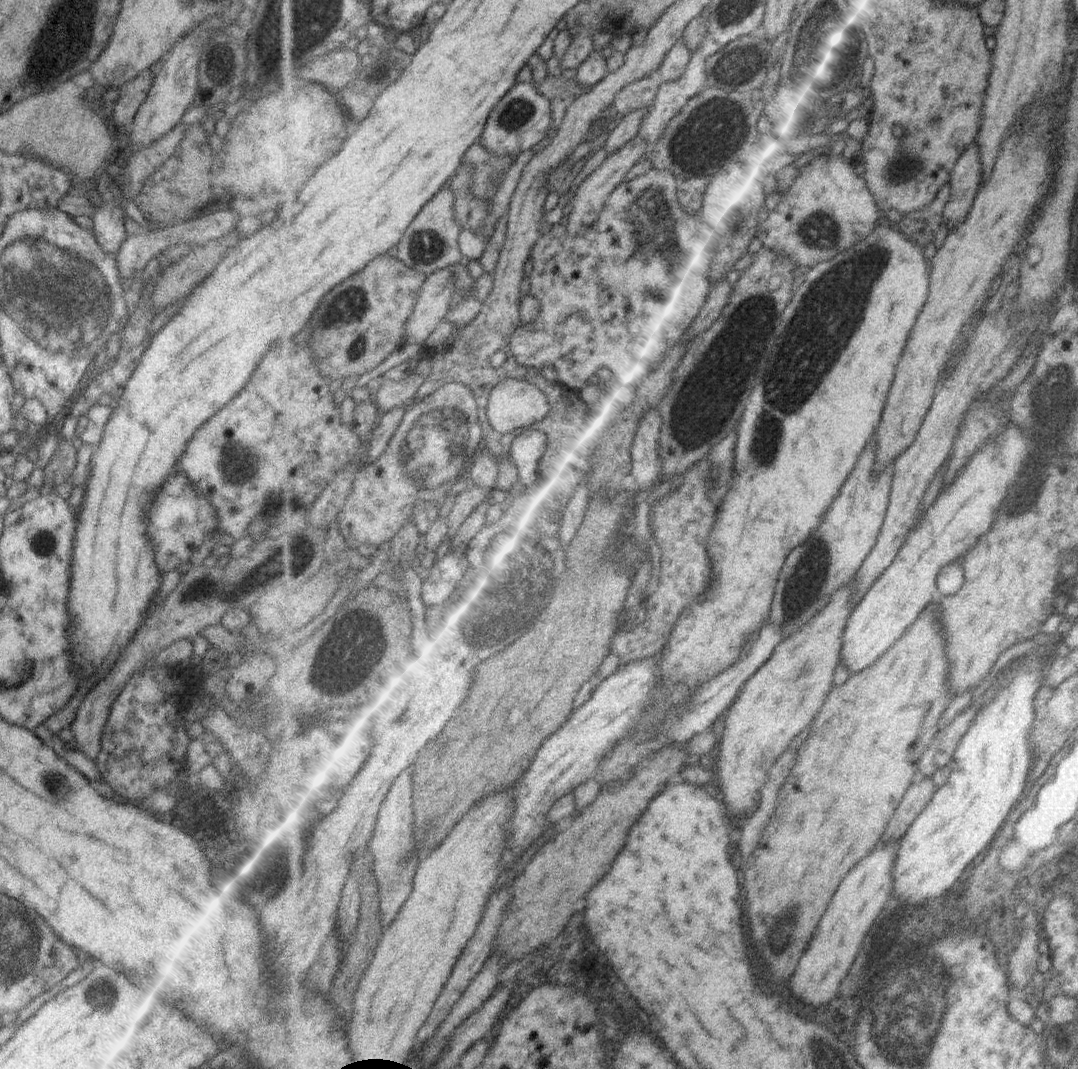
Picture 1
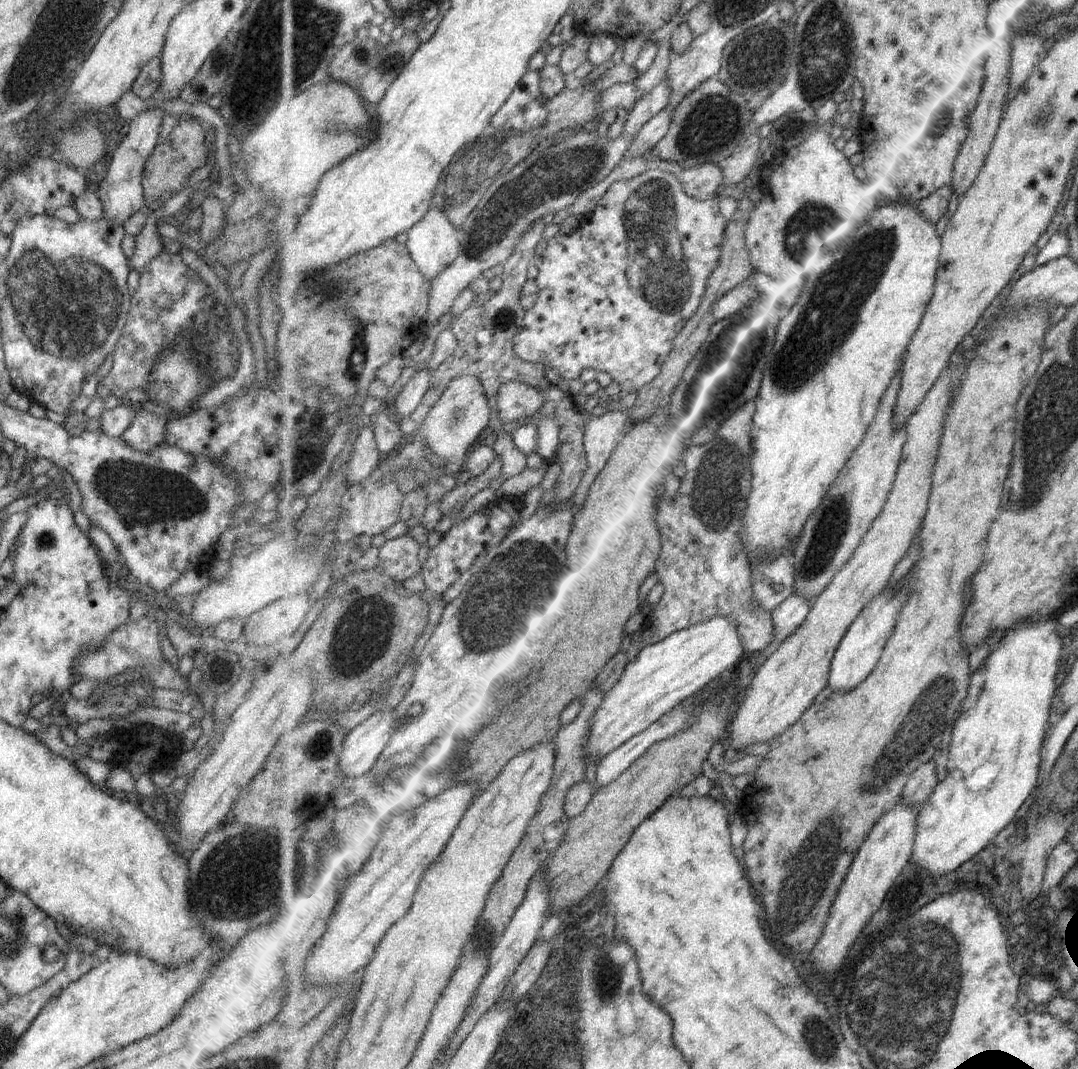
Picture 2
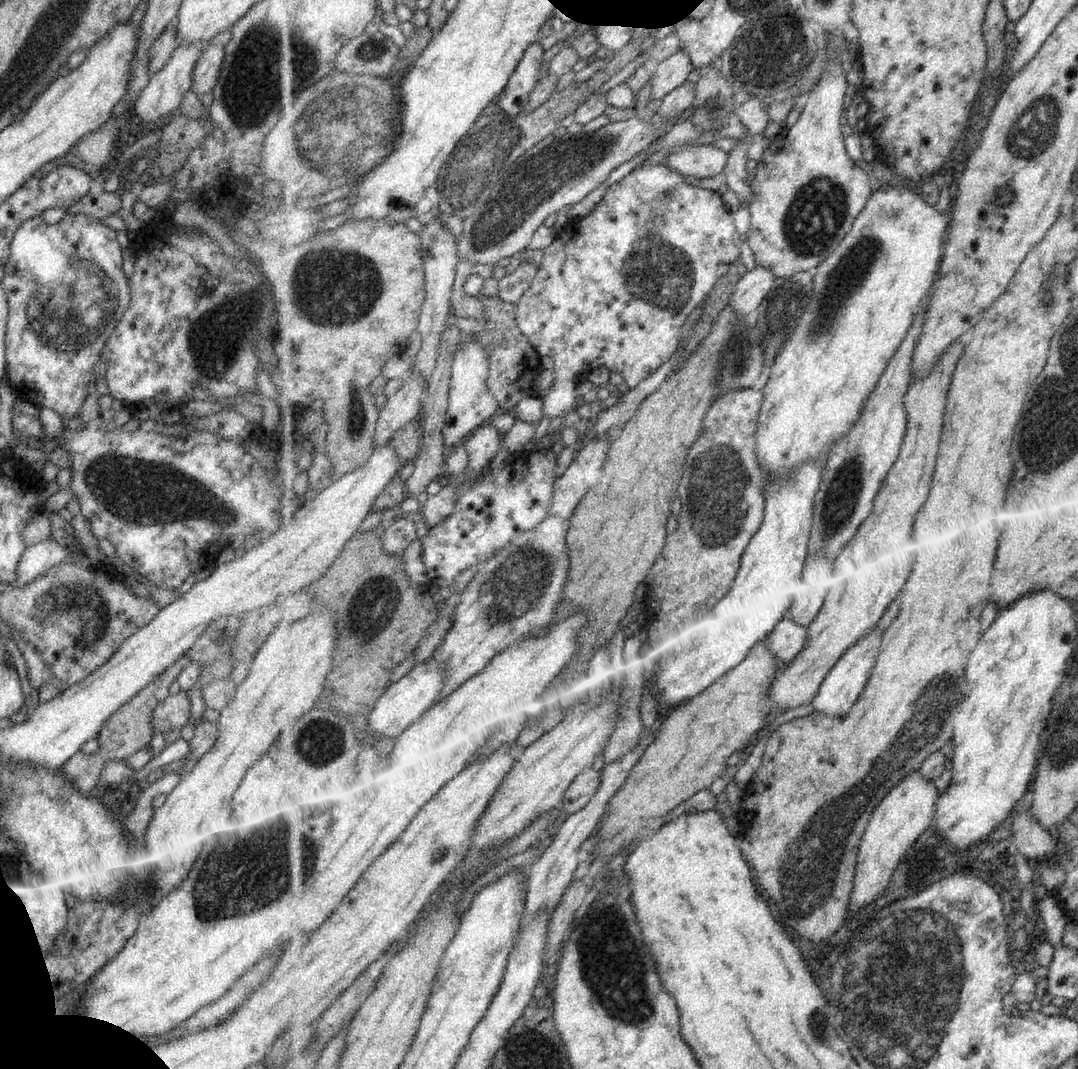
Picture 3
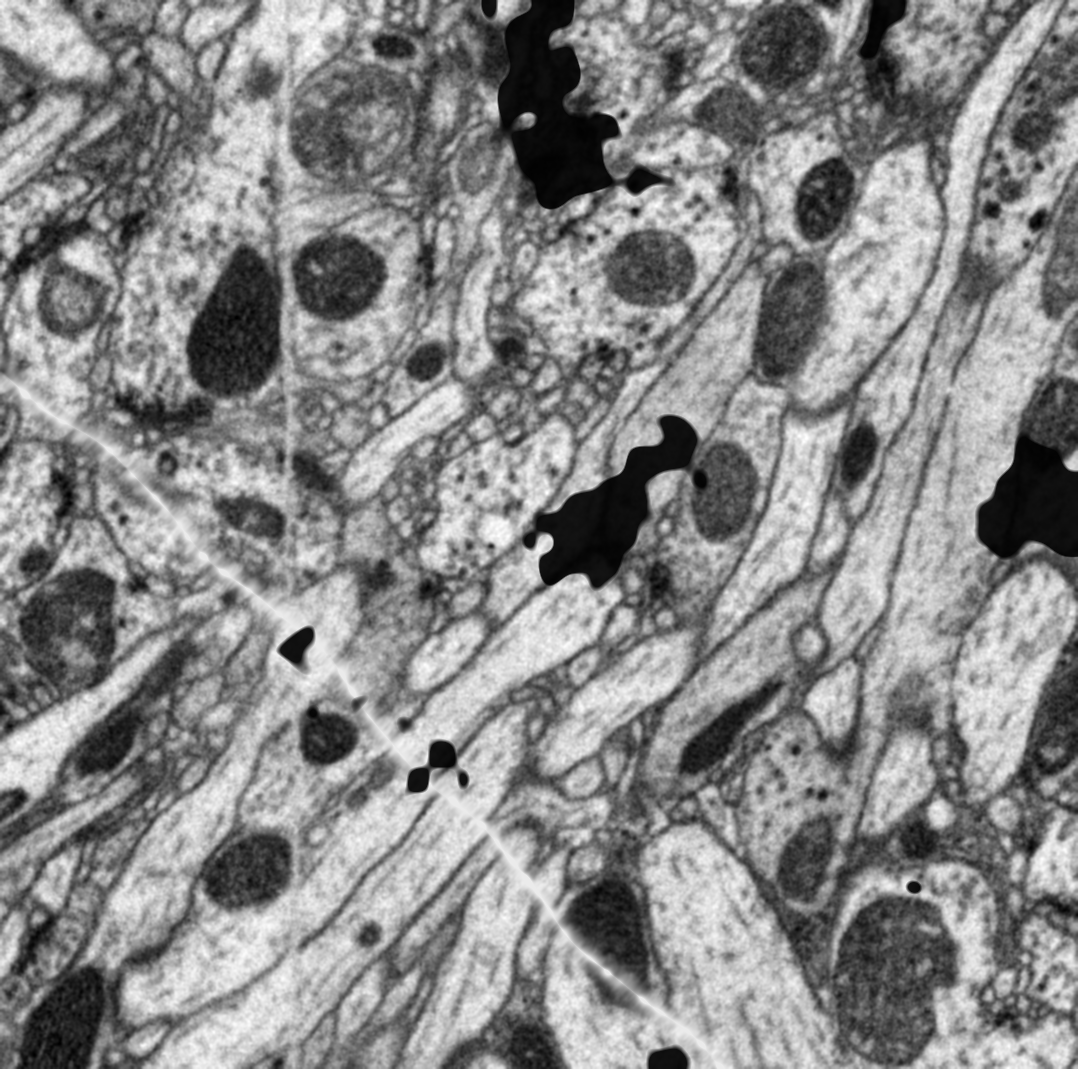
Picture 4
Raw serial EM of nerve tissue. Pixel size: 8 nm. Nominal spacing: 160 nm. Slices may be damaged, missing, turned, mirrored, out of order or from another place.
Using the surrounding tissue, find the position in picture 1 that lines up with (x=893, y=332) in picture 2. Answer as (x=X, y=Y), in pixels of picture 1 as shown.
(x=893, y=331)

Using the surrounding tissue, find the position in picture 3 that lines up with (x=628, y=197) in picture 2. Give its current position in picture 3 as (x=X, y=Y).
(x=627, y=194)

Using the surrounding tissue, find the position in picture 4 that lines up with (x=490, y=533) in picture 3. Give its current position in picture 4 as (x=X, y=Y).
(x=491, y=527)

